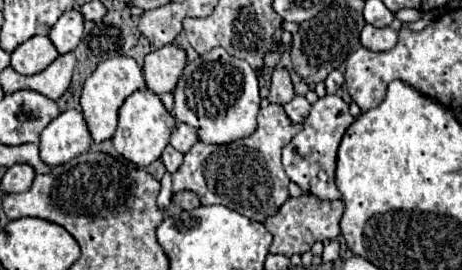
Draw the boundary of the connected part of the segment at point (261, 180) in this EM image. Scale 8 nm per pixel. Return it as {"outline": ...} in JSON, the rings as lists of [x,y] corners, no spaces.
{"outline":[[[269,105],[257,115],[257,129],[251,137],[239,139],[229,145],[207,145],[197,141],[183,159],[183,165],[173,173],[173,193],[189,189],[199,195],[201,205],[225,205],[247,219],[263,223],[267,217],[273,217],[279,207],[289,199],[289,177],[281,165],[281,149],[293,139],[293,135],[301,129],[301,125],[291,125],[281,105]]]}

